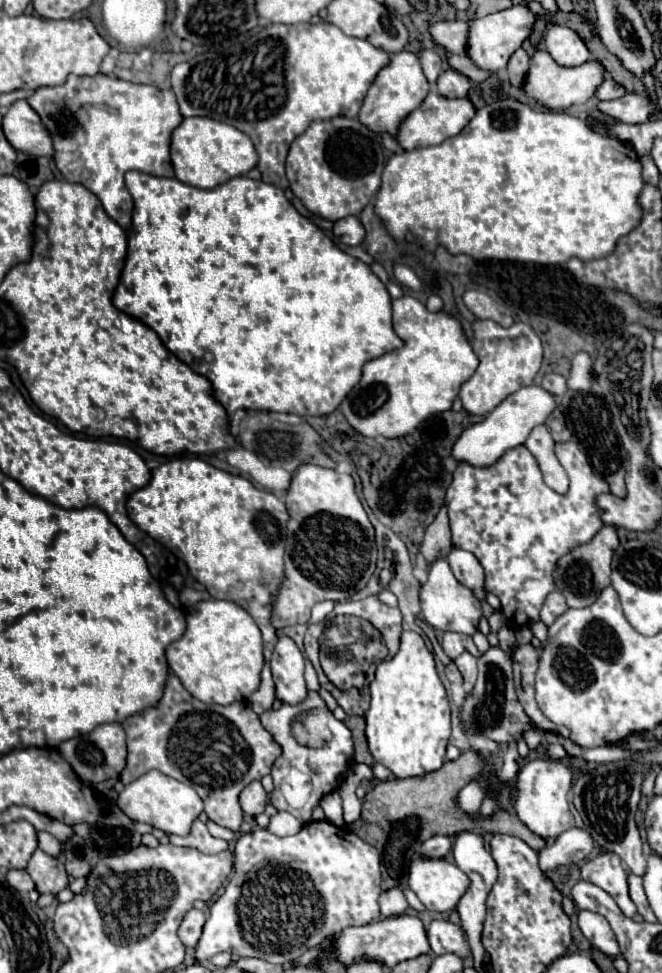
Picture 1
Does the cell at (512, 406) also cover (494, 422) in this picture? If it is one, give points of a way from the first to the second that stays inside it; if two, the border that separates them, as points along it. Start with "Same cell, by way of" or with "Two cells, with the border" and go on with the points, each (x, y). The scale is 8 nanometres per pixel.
Same cell, by way of (501, 412)

